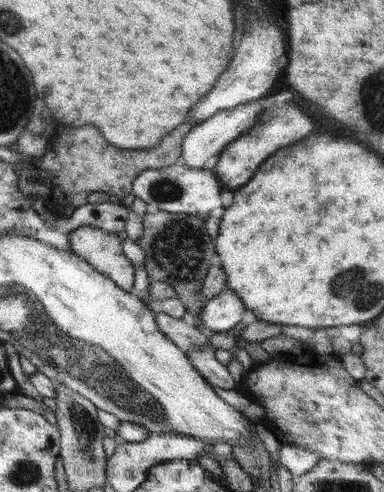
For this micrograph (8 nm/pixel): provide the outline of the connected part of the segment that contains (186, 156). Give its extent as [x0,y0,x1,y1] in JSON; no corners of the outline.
[180,100,263,170]

